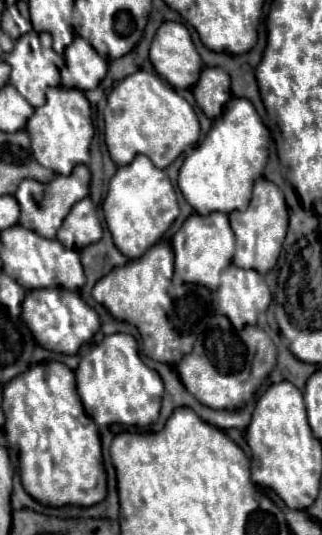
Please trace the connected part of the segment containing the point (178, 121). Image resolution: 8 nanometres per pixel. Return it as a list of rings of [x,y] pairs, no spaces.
[[[137,70],[119,80],[107,98],[103,116],[105,144],[117,166],[129,164],[137,154],[145,154],[157,168],[167,168],[187,146],[199,140],[199,120],[195,110],[155,72]]]

